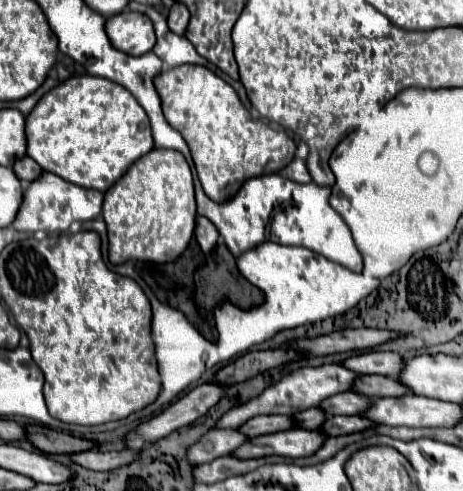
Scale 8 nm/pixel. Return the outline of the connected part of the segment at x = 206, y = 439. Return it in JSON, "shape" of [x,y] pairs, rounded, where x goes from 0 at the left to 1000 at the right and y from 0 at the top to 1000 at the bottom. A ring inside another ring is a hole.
{"shape":[[[456,874],[443,882],[425,902],[417,902],[404,914],[404,939],[417,943],[417,951],[460,939],[477,927],[490,927],[508,919],[521,902],[529,902],[533,890],[521,886],[512,874]]]}

